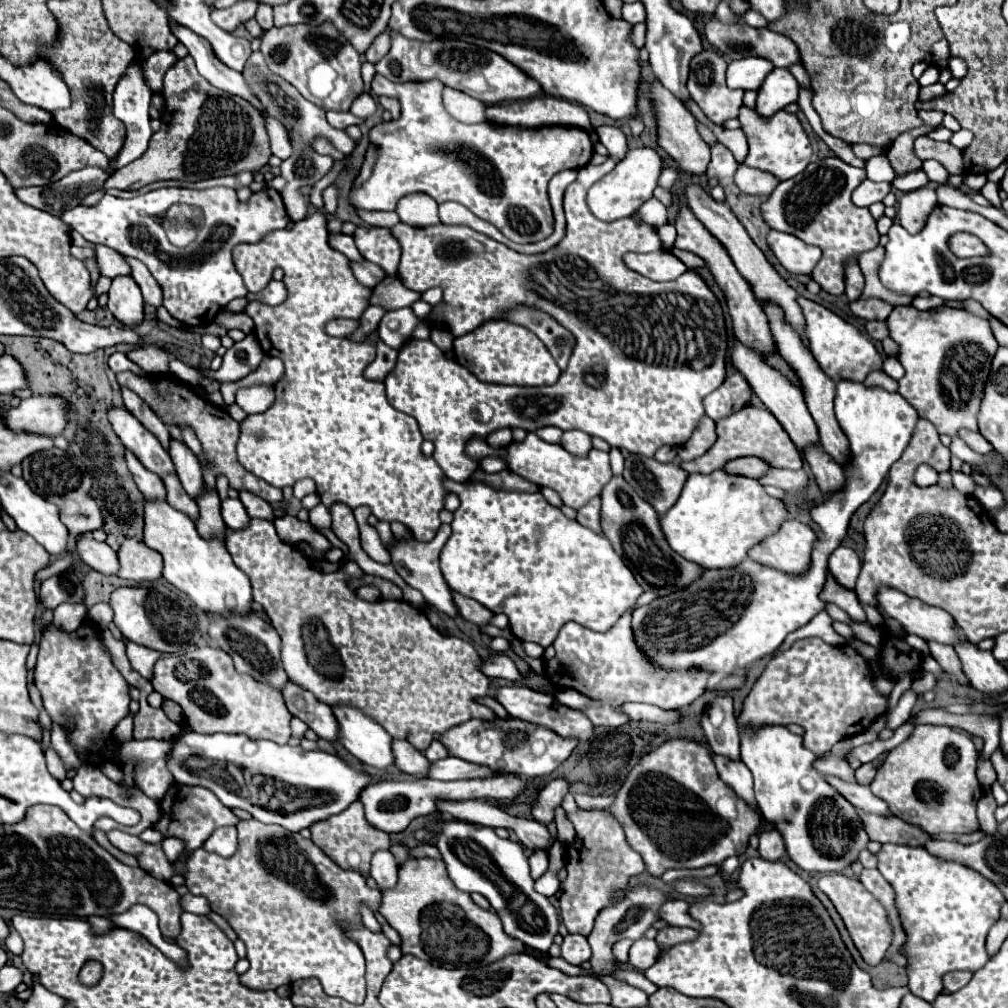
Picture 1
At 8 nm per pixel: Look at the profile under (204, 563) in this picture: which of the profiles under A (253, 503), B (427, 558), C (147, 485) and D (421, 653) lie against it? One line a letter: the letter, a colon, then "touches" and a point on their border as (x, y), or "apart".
A: apart
B: apart
C: touches (154, 498)
D: touches (239, 568)

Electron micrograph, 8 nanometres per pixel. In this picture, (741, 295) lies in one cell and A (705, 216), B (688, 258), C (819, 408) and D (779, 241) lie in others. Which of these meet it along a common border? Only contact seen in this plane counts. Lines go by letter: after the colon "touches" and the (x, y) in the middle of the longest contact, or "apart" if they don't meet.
A: touches (722, 246)
B: touches (691, 252)
C: touches (774, 345)
D: apart

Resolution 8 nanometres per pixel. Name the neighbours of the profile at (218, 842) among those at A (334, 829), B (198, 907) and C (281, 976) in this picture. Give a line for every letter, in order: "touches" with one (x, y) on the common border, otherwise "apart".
A: apart
B: apart
C: touches (219, 854)

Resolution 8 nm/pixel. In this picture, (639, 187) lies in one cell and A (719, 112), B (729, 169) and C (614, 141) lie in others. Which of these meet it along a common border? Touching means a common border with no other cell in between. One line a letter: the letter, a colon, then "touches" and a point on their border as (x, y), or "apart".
A: apart
B: apart
C: touches (625, 155)

